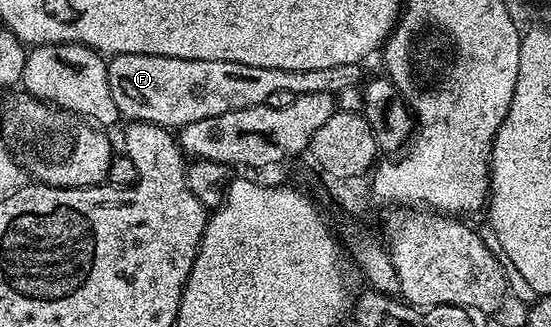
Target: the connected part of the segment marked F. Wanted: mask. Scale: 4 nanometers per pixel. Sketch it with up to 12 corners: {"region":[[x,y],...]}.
{"region":[[116,54],[124,119],[178,128],[266,104],[276,92],[364,81],[360,63],[257,68]]}

